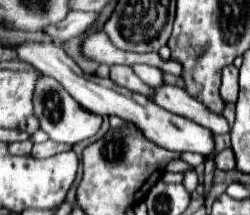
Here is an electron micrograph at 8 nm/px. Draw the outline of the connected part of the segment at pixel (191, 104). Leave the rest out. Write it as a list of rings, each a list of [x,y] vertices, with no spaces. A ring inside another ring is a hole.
[[[161,84],[161,86],[153,88],[153,102],[157,102],[157,106],[161,106],[161,108],[173,112],[173,114],[179,114],[183,118],[189,118],[189,120],[209,128],[213,134],[229,132],[227,120],[223,116],[217,116],[217,114],[209,112],[205,106],[201,106],[201,102],[193,100],[179,86]]]

